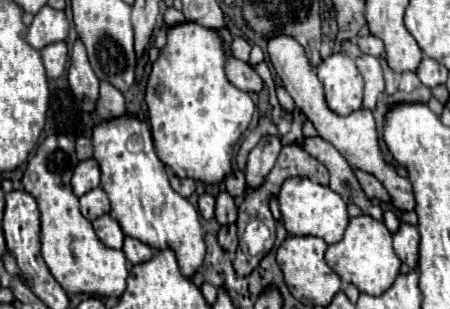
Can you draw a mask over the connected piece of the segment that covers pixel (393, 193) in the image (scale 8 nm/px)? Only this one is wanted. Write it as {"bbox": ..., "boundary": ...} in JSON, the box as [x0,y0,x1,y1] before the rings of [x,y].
{"bbox":[268,35,416,212],"boundary":[[[274,35],[272,39],[268,39],[268,55],[270,55],[270,63],[272,63],[278,79],[282,81],[284,89],[292,95],[294,103],[306,115],[306,119],[310,119],[314,123],[318,135],[322,139],[326,139],[328,143],[332,143],[338,149],[338,153],[350,163],[350,167],[374,175],[390,193],[392,205],[396,209],[400,209],[402,212],[413,211],[416,203],[410,180],[398,175],[396,167],[384,159],[372,111],[360,109],[360,111],[354,111],[354,115],[350,115],[350,117],[336,115],[326,105],[324,87],[318,81],[316,73],[312,71],[312,65],[310,65],[310,59],[308,59],[304,47],[300,47],[300,43],[296,43],[296,39],[292,39],[292,35]]]}

